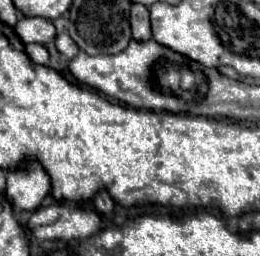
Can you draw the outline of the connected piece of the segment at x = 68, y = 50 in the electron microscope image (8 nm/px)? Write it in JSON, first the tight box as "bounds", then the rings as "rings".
{"bounds":[54,33,78,59],"rings":[[[58,33],[56,39],[54,39],[54,43],[56,43],[56,49],[60,51],[60,55],[64,55],[66,59],[72,59],[76,55],[76,51],[78,51],[76,43],[66,33]]]}

